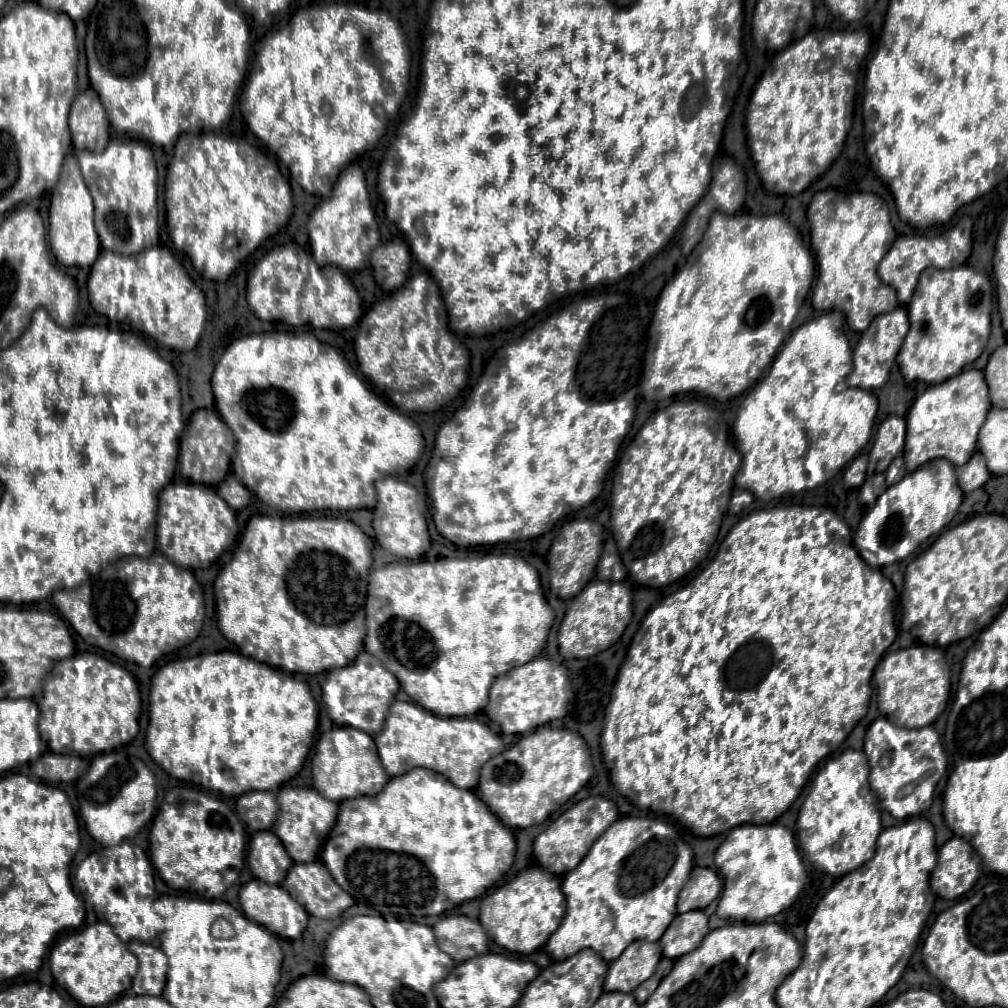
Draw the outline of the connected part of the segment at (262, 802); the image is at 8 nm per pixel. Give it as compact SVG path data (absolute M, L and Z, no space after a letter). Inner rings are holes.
M249 791L237 799L237 815L249 833L271 829L277 809L275 793L271 791Z

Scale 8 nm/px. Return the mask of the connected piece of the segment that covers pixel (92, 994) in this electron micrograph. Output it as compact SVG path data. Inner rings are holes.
M105 921L61 939L53 947L49 963L57 985L85 1007L99 1007L115 1001L121 993L131 989L131 981L137 973L137 957L127 951L125 943L115 937L111 925Z

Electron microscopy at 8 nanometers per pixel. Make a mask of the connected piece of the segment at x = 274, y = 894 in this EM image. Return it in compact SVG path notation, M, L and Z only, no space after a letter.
M253 879L253 881L249 881L247 885L243 885L243 889L239 891L239 903L241 903L243 913L245 913L251 921L263 925L269 933L279 935L279 937L283 937L283 939L293 939L293 941L295 941L295 939L301 939L301 935L303 935L303 931L305 931L305 927L307 927L307 919L309 919L307 911L303 909L303 905L299 905L299 903L297 903L283 887L279 887L279 885L267 885L267 883L259 881L259 879Z

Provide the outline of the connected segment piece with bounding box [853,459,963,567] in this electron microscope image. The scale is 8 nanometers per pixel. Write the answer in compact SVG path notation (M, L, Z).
M945 459L931 461L903 477L899 483L891 485L877 499L875 507L870 508L861 519L853 545L871 567L901 561L909 557L925 539L941 533L955 517L961 501L963 491L955 481L955 467Z

